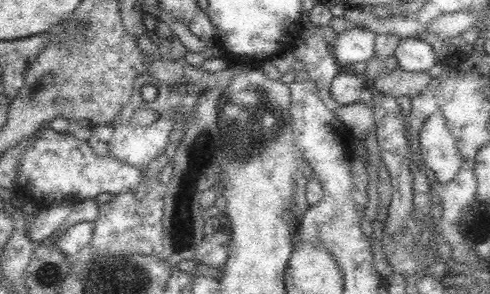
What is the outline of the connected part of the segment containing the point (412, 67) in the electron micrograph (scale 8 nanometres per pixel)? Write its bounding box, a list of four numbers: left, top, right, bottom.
[395,39,442,72]

